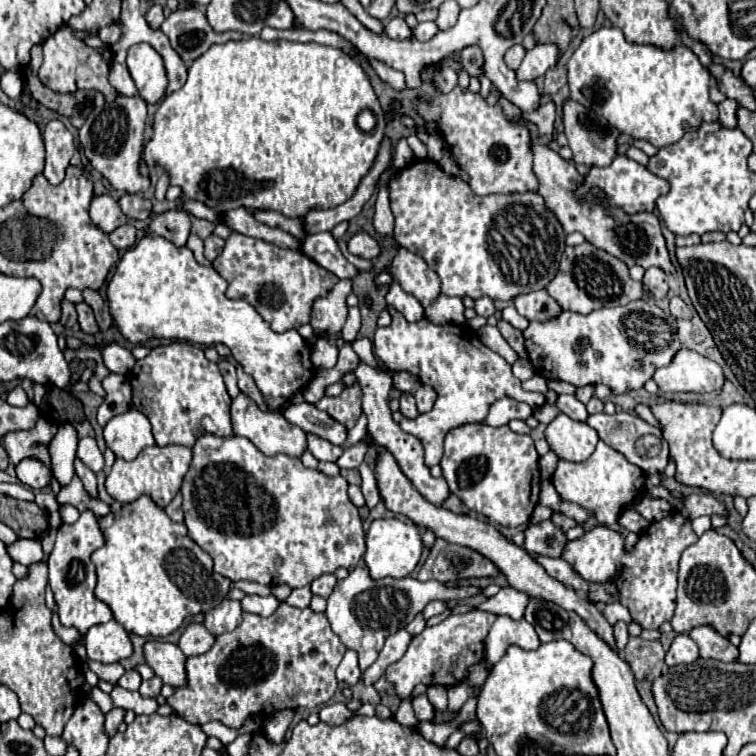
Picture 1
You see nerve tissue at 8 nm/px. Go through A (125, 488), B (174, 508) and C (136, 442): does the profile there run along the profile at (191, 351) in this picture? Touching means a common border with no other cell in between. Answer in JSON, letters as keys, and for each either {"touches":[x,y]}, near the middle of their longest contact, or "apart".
{"A":{"touches":[173,444]},"B":"apart","C":{"touches":[149,422]}}

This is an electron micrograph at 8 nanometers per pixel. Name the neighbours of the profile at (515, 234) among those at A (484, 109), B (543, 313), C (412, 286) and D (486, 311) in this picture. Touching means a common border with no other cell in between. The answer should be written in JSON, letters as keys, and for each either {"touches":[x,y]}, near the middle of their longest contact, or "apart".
{"A":{"touches":[498,193]},"B":{"touches":[527,293]},"C":{"touches":[428,266]},"D":{"touches":[486,296]}}

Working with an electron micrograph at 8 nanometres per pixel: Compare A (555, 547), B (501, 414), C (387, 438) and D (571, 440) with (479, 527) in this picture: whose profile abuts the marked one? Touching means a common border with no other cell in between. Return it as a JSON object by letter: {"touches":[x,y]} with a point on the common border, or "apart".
{"A":{"touches":[526,551]},"B":"apart","C":{"touches":[406,476]},"D":"apart"}

